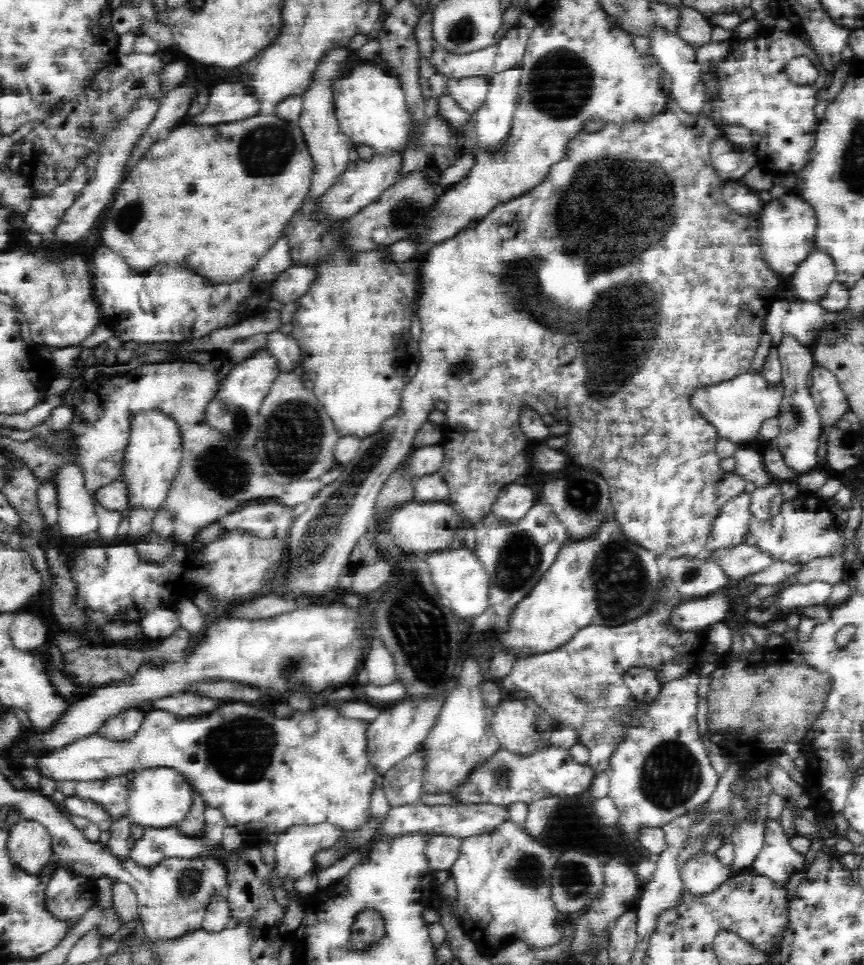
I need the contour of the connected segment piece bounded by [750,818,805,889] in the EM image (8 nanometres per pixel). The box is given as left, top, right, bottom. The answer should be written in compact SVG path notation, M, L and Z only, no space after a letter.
M768 818L766 821L764 842L750 872L768 879L772 889L786 888L790 876L804 870L804 855L791 845L791 833L784 830L780 818Z

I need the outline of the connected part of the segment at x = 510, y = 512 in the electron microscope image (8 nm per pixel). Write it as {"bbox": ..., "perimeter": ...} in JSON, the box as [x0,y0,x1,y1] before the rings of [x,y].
{"bbox":[489,482,537,523],"perimeter":[[[514,482],[500,490],[489,512],[500,522],[518,523],[537,502],[534,490]]]}

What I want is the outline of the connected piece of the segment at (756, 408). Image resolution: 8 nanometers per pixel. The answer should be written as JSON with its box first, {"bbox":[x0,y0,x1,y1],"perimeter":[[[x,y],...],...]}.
{"bbox":[684,372,782,445],"perimeter":[[[750,372],[733,378],[731,381],[719,382],[714,385],[692,386],[696,390],[686,390],[684,396],[692,407],[692,412],[716,429],[718,436],[740,445],[756,443],[760,424],[772,416],[777,416],[780,400],[782,398],[782,385],[770,393],[770,389],[764,385],[764,377]]]}

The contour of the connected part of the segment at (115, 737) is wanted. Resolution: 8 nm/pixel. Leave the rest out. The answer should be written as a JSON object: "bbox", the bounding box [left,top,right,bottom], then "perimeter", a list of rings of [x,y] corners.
{"bbox":[96,708,145,744],"perimeter":[[[138,708],[114,711],[96,728],[96,736],[116,744],[127,744],[138,734],[145,712]]]}

